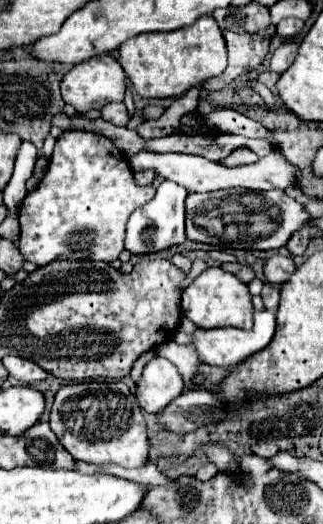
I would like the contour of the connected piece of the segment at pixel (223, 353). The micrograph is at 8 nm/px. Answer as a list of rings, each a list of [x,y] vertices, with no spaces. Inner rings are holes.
[[[255,311],[255,323],[251,331],[243,331],[243,329],[235,329],[235,327],[219,327],[219,329],[195,329],[191,335],[187,333],[177,333],[173,337],[175,343],[179,345],[191,345],[199,357],[201,363],[207,365],[215,365],[215,367],[235,367],[239,361],[245,361],[247,357],[251,357],[253,353],[265,349],[265,345],[269,345],[269,341],[273,339],[275,333],[275,313],[273,311]]]

